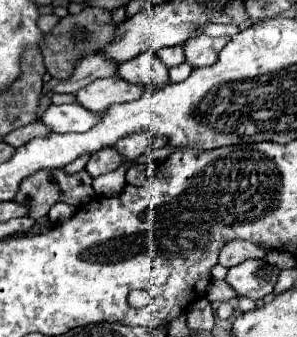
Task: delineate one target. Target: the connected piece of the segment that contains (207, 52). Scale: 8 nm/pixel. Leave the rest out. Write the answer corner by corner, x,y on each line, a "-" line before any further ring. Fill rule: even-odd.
195,36
195,38
187,40
187,42
185,42
187,62
189,62
193,68
215,64
215,60
219,58
219,52
223,50
223,46
225,46
229,40
231,40
229,36
219,36
219,38

